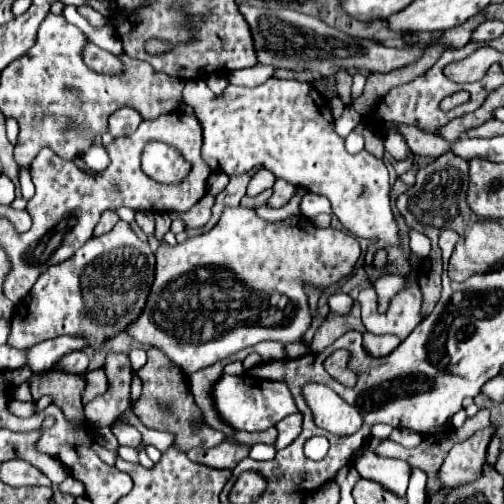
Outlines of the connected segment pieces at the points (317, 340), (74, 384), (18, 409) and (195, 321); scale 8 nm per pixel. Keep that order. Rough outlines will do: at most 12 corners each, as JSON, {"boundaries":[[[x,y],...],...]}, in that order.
{"boundaries":[[[360,305],[348,315],[330,313],[314,333],[310,351],[318,353],[346,331],[364,331]],[[82,375],[34,379],[34,399],[44,395],[72,425],[86,425]],[[12,399],[10,413],[30,415],[34,413],[34,403],[22,403]],[[224,209],[126,333],[188,375],[302,341],[358,239]]]}

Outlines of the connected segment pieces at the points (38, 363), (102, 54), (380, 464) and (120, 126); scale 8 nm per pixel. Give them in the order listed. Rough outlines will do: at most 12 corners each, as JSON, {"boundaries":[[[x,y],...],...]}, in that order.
{"boundaries":[[[56,337],[26,349],[26,365],[42,371],[84,349],[82,339]],[[86,41],[82,59],[92,71],[118,75],[118,57]],[[364,449],[356,459],[360,477],[406,495],[412,471],[400,459]],[[122,107],[110,117],[114,137],[132,135],[142,117],[132,107]]]}

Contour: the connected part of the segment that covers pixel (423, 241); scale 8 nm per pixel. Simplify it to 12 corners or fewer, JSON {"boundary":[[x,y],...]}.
{"boundary":[[410,231],[410,251],[424,259],[430,253],[430,239]]}

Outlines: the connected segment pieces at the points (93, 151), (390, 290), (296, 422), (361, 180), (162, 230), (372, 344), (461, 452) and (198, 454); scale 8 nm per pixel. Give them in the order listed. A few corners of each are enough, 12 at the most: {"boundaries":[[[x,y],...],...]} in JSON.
{"boundaries":[[[91,145],[80,157],[96,171],[110,163],[106,149]],[[382,275],[374,281],[378,305],[386,309],[402,289],[402,277]],[[302,415],[282,419],[276,425],[276,451],[288,447],[302,431]],[[202,79],[182,103],[202,161],[326,195],[352,235],[398,243],[384,161],[346,151],[312,83]],[[155,213],[156,239],[162,243],[170,230],[171,219],[167,214]],[[364,335],[372,357],[390,355],[400,343],[394,335]],[[494,427],[454,445],[440,469],[444,487],[478,479]],[[230,441],[212,449],[190,449],[194,463],[212,469],[234,469],[248,447]]]}

